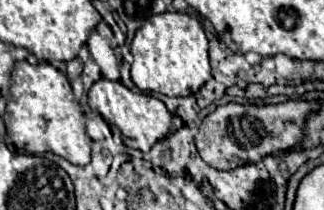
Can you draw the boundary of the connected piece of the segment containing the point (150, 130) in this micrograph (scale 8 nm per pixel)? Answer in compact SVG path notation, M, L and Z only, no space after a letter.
M101 79L94 83L87 93L89 107L93 111L99 111L103 119L111 125L113 129L119 129L121 135L125 135L127 145L133 149L149 151L153 143L163 139L169 133L171 127L171 113L167 111L165 103L145 95L145 93L133 93L119 81L107 81Z

